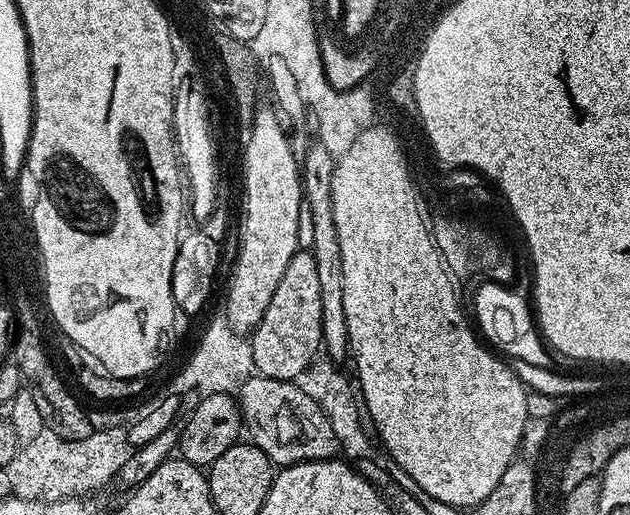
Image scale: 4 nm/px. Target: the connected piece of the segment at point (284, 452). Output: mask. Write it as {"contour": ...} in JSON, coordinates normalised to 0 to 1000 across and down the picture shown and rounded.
{"contour":[[[403,726],[376,753],[376,779],[394,852],[427,885],[432,903],[448,909],[537,883],[538,856],[529,827],[503,781],[486,767],[473,744]]]}

